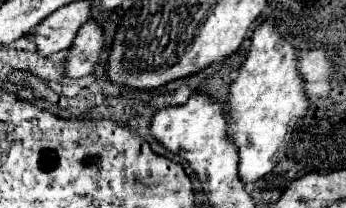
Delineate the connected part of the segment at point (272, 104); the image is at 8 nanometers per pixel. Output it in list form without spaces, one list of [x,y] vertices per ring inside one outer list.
[[[262,23],[252,35],[252,47],[238,71],[238,77],[230,83],[230,109],[226,113],[228,137],[238,149],[238,173],[244,185],[256,183],[274,169],[286,153],[298,119],[302,119],[308,109],[304,81],[298,77],[296,63],[292,39],[280,35],[274,23]]]

